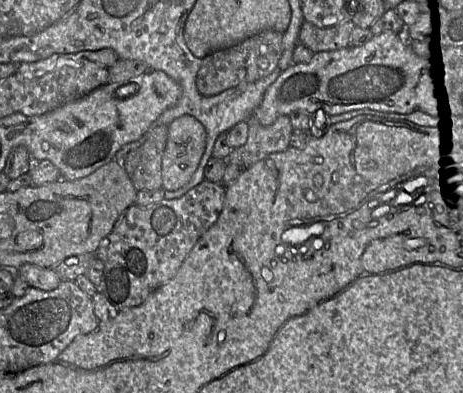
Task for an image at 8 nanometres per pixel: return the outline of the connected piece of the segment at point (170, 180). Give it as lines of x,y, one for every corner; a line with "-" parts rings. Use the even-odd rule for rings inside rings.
182,115
168,125
162,160
164,190
178,190
191,180
205,153
206,139
205,127
191,115

